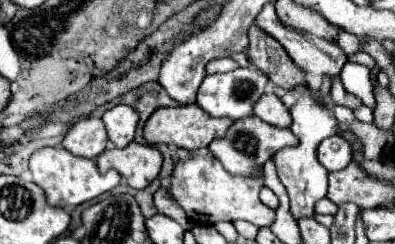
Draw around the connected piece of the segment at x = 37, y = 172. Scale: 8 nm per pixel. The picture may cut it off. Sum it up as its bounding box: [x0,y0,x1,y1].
[29,146,121,208]

